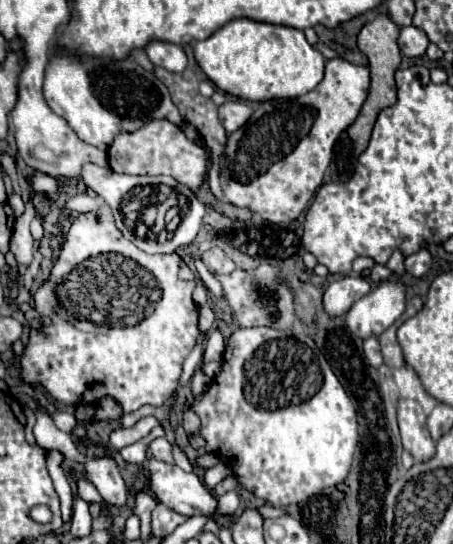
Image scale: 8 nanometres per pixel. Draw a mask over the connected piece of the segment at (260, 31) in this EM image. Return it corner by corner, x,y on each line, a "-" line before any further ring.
235,18
227,22
213,36
197,42
193,48
193,54
201,70
219,90
249,102
265,102
265,100
277,100
277,98
289,100
289,98
307,94
323,80
323,68
325,68
323,54
307,42
303,30
297,30
291,26
277,26
269,22
257,22
251,18

